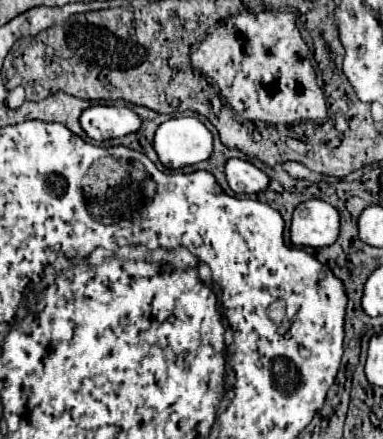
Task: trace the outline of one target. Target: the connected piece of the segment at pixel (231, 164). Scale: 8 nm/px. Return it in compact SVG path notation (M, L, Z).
M231 158L227 162L225 174L231 190L237 194L257 194L265 192L269 186L269 176L263 170L239 158Z

